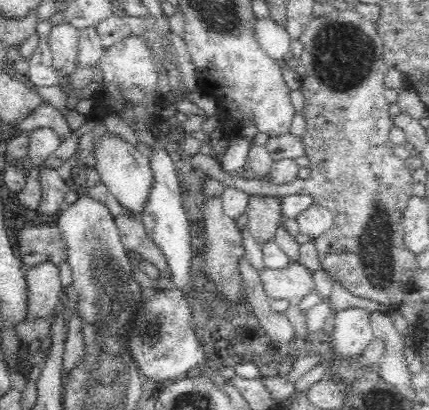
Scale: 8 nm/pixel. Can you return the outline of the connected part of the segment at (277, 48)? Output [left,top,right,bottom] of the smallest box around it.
[254,16,292,62]

